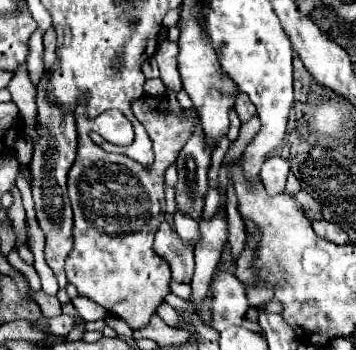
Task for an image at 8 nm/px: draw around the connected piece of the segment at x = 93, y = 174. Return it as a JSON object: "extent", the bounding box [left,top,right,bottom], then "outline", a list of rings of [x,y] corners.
{"extent":[65,97,193,331],"outline":[[[143,97],[137,103],[133,103],[133,113],[145,127],[153,145],[155,163],[151,169],[141,167],[137,161],[127,159],[119,153],[107,153],[103,149],[97,149],[97,145],[87,135],[87,125],[91,121],[85,117],[83,101],[77,109],[77,129],[79,129],[79,145],[77,145],[77,159],[69,171],[69,199],[75,213],[75,225],[73,225],[73,237],[75,245],[69,251],[65,259],[65,273],[67,281],[77,287],[79,295],[93,299],[101,307],[105,307],[111,315],[121,317],[127,321],[127,325],[137,331],[149,325],[149,319],[157,313],[157,307],[165,301],[165,297],[171,293],[169,281],[171,271],[163,257],[159,257],[153,251],[153,235],[157,231],[157,225],[161,221],[161,205],[165,205],[165,169],[167,169],[179,149],[187,143],[189,135],[193,133],[193,111],[185,111],[187,119],[181,121],[169,111],[167,97]]]}

